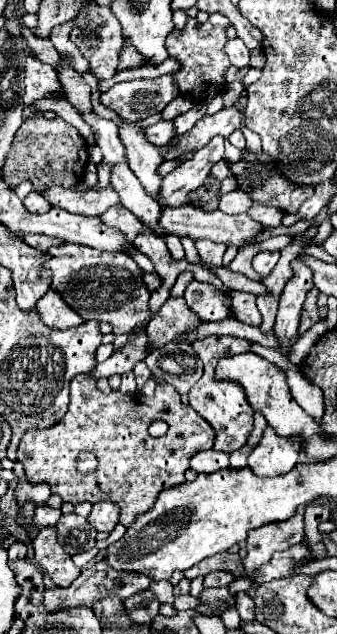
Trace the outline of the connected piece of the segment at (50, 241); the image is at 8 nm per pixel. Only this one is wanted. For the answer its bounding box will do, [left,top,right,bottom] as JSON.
[23,235,63,251]

